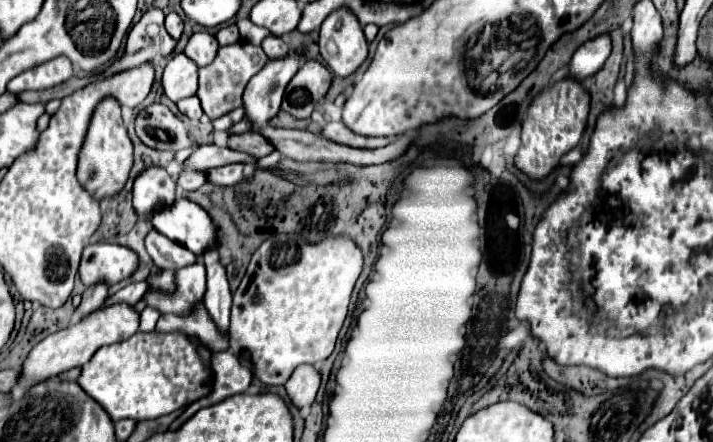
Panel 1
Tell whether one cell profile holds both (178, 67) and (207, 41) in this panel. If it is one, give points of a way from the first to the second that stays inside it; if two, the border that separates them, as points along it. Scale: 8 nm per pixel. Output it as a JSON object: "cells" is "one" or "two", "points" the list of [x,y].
{"cells":"two","points":[[183,53],[185,54],[185,56],[187,56],[187,58],[190,58],[193,62],[195,62],[195,64],[197,64],[198,67]]}

